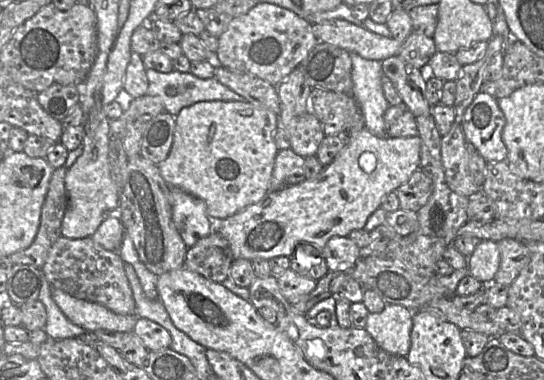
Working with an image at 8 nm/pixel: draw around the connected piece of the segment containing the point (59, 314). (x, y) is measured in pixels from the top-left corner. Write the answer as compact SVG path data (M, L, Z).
M43 281L38 301L42 302L47 311L47 321L44 330L52 339L65 339L84 334L84 328L71 322L54 302L51 294L52 286Z

